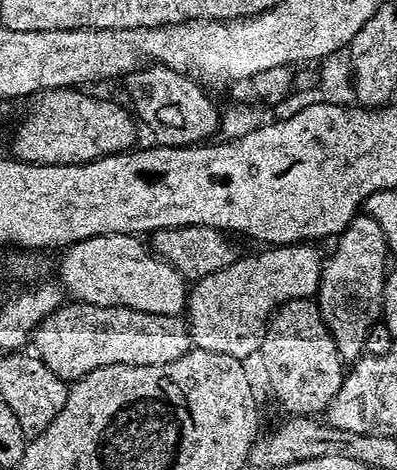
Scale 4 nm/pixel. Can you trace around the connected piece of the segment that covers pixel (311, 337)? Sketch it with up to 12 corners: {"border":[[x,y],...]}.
{"border":[[311,299],[280,303],[263,371],[295,417],[325,412],[345,362]]}

